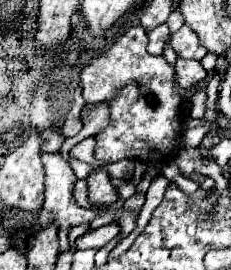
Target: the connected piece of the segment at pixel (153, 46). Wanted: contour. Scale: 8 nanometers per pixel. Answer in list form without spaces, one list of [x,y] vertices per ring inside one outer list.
[[[162,24],[162,26],[158,26],[158,28],[154,28],[154,30],[150,30],[148,32],[148,52],[150,54],[162,54],[162,50],[164,50],[164,44],[168,40],[168,34],[170,34],[170,30],[168,30],[167,24]]]

